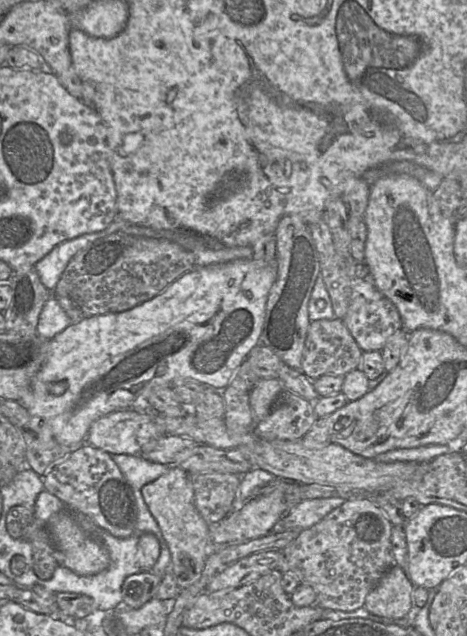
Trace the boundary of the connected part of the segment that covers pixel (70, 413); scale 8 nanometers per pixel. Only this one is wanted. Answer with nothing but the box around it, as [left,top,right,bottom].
[19,259,277,447]

